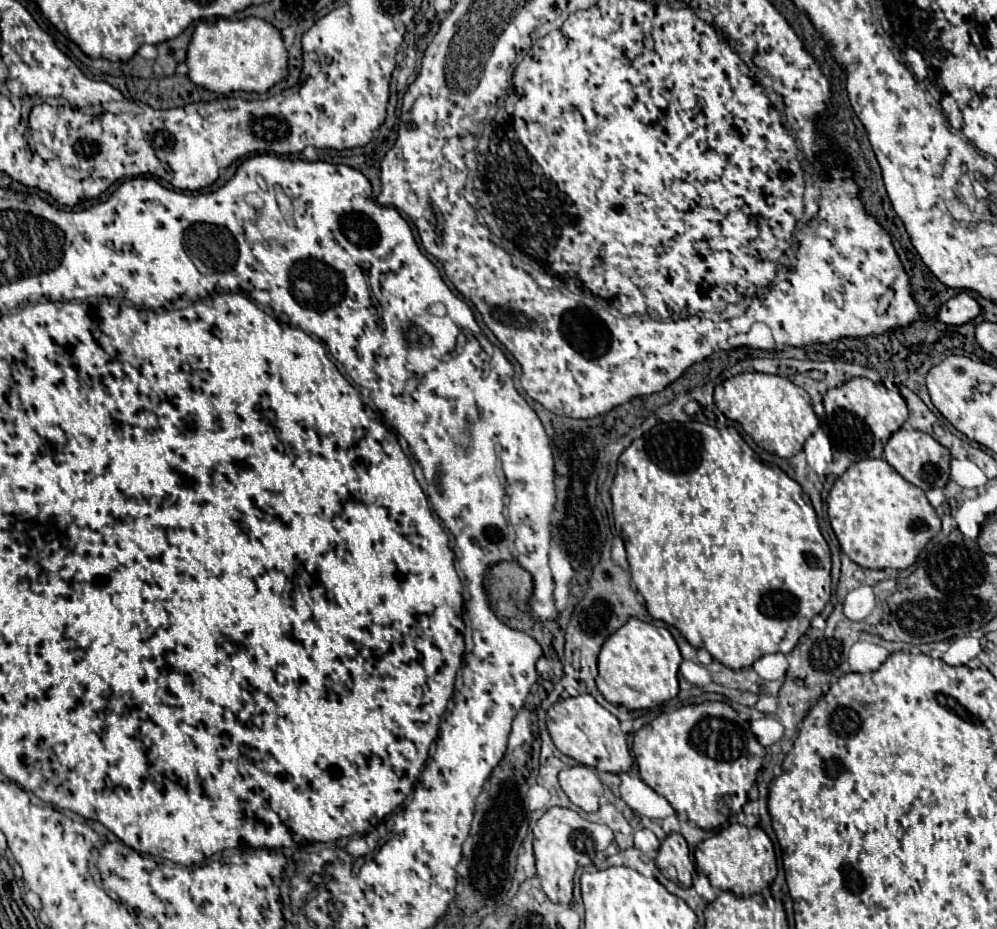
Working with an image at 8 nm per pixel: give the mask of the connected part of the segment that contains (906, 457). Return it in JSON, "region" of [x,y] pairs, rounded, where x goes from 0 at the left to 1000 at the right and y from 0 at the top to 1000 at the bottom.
{"region":[[[902,462],[894,468],[894,473],[888,479],[888,494],[890,498],[912,520],[920,522],[922,526],[930,529],[936,524],[946,526],[952,518],[952,485],[940,477],[932,466],[918,464],[918,462]]]}

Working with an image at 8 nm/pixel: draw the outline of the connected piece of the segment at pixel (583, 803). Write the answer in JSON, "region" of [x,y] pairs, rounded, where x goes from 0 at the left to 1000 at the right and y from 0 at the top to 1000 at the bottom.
{"region":[[[577,823],[565,828],[561,832],[561,845],[575,867],[585,871],[587,875],[595,875],[601,869],[601,858],[605,854],[605,845],[597,832],[597,828],[587,823]]]}

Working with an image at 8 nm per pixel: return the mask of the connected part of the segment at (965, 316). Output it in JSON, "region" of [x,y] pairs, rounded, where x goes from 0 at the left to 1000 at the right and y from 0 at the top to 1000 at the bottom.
{"region":[[[962,315],[954,320],[948,328],[942,333],[942,346],[950,350],[968,350],[976,346],[984,337],[984,328],[980,326],[978,320],[972,315]]]}

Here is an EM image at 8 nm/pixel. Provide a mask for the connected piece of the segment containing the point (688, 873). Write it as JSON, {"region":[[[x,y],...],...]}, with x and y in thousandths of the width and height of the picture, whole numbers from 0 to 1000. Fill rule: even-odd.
{"region":[[[673,897],[669,903],[665,903],[657,929],[667,944],[671,944],[671,938],[677,935],[679,950],[683,955],[693,955],[693,944],[695,944],[697,933],[691,925],[691,914],[685,899]]]}

